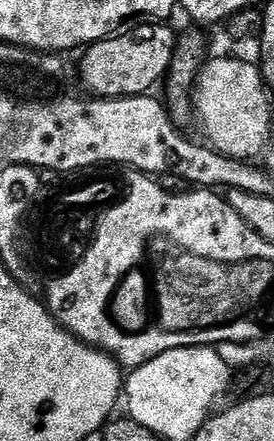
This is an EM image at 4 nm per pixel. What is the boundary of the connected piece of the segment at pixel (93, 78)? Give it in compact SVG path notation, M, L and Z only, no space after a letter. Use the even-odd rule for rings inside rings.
M170 24L139 26L122 37L95 42L82 58L82 78L90 85L89 93L103 98L142 96L161 83L174 59L176 37Z

